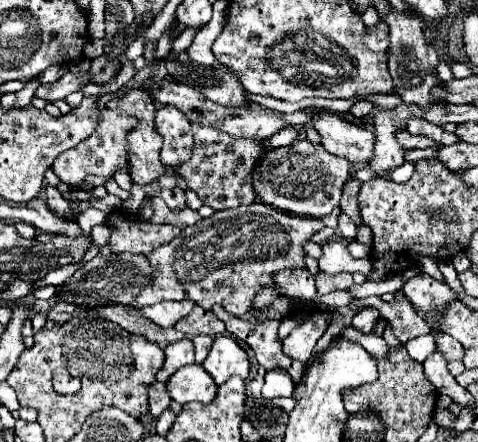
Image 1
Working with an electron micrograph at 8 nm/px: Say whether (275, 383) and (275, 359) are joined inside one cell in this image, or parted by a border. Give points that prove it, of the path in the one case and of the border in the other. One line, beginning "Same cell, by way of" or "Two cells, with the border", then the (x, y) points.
Two cells, with the border (268, 371), (273, 369), (287, 370), (295, 383)

